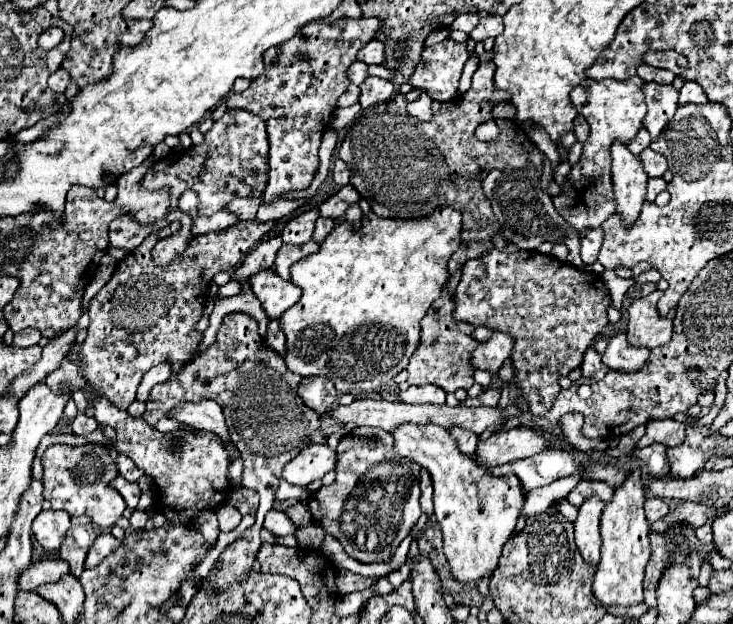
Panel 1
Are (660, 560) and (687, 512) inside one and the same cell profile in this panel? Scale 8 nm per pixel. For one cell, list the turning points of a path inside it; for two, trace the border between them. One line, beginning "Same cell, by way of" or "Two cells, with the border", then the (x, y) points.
Two cells, with the border (650, 530), (658, 531), (660, 534), (664, 534), (664, 532), (668, 530), (668, 526), (670, 526), (672, 522), (688, 523), (690, 526), (696, 528)

